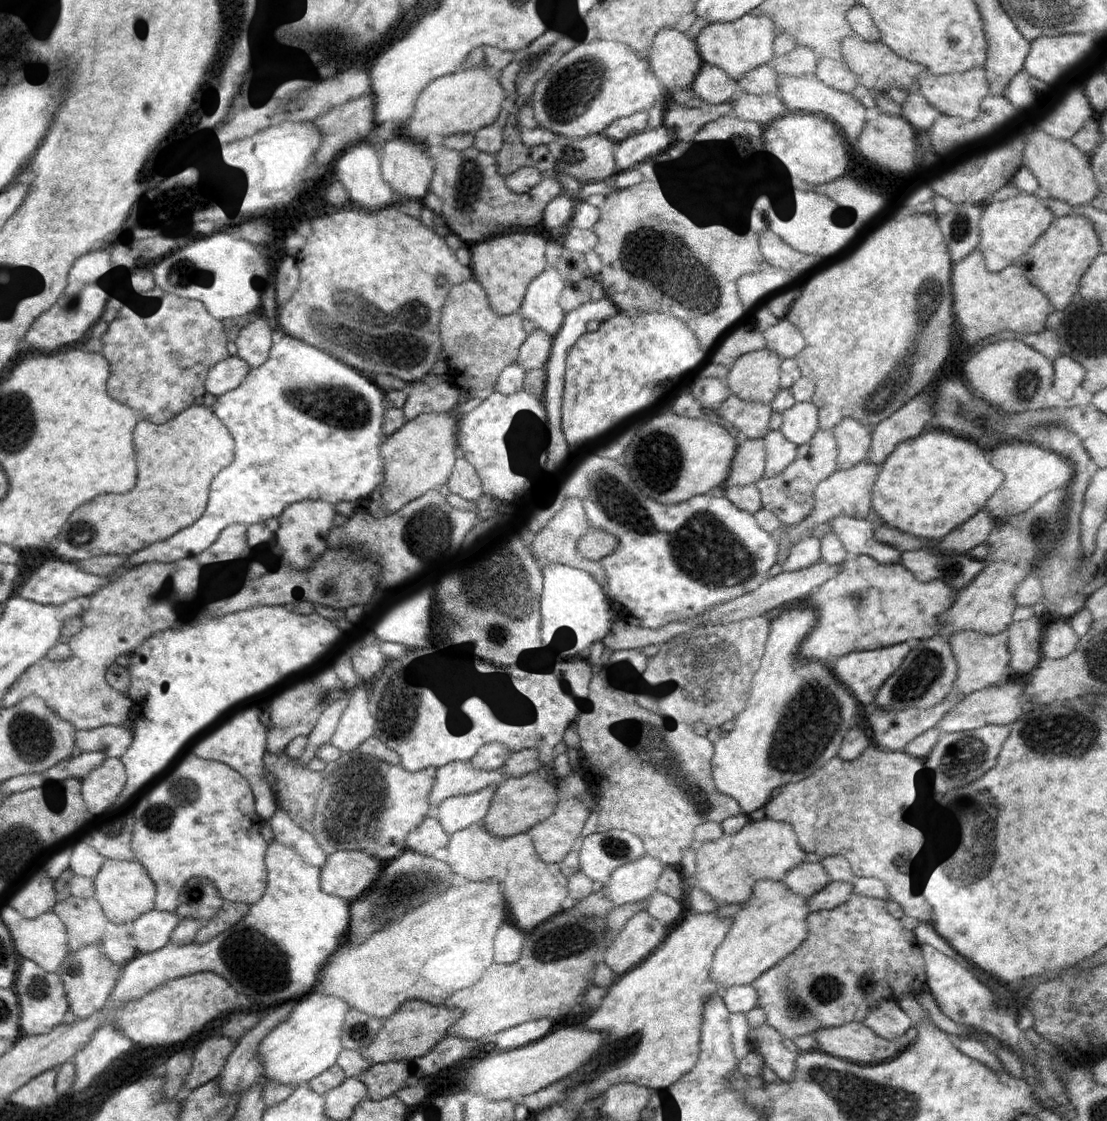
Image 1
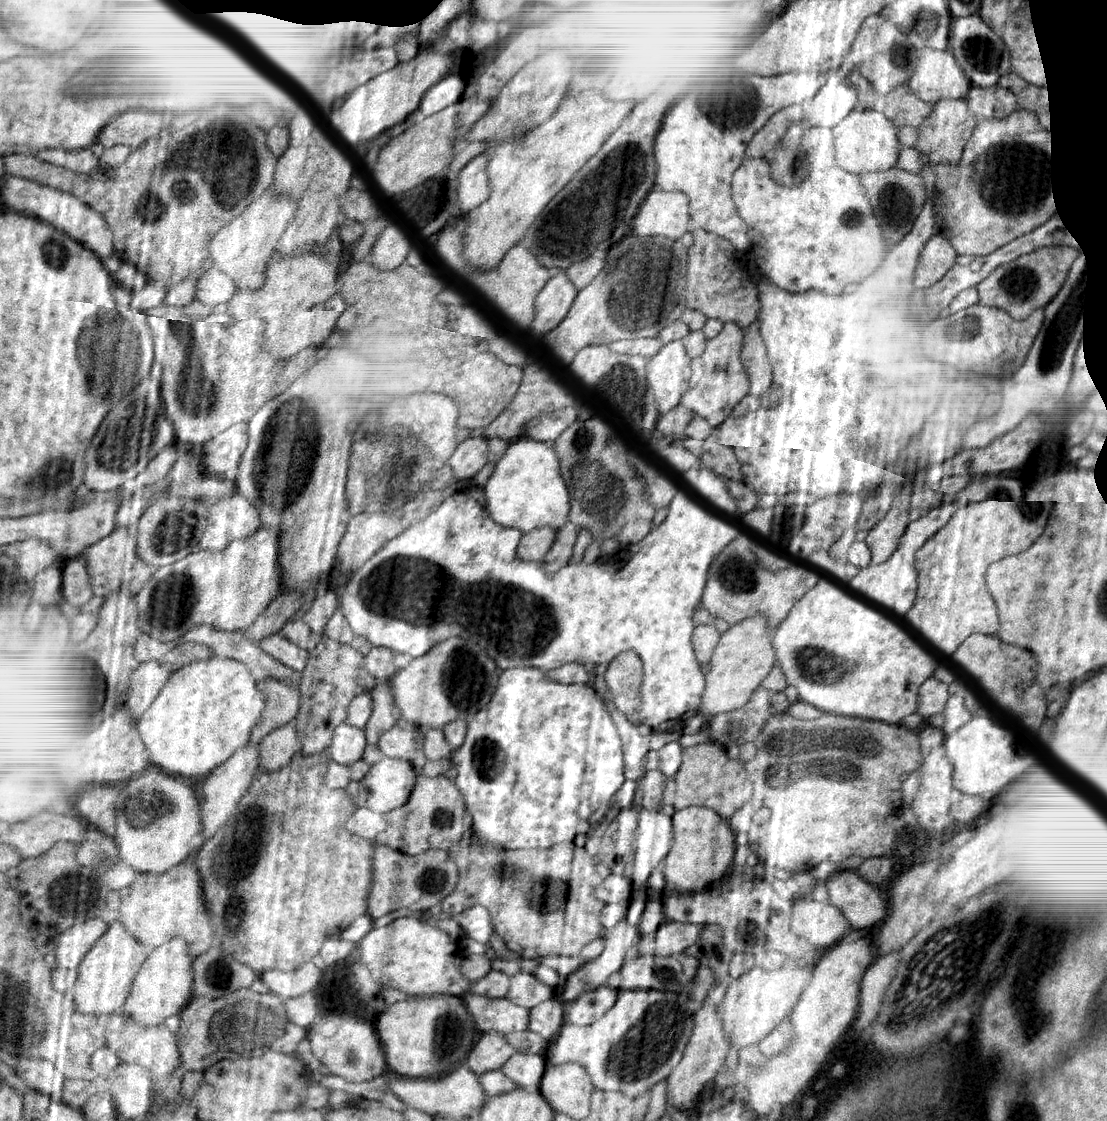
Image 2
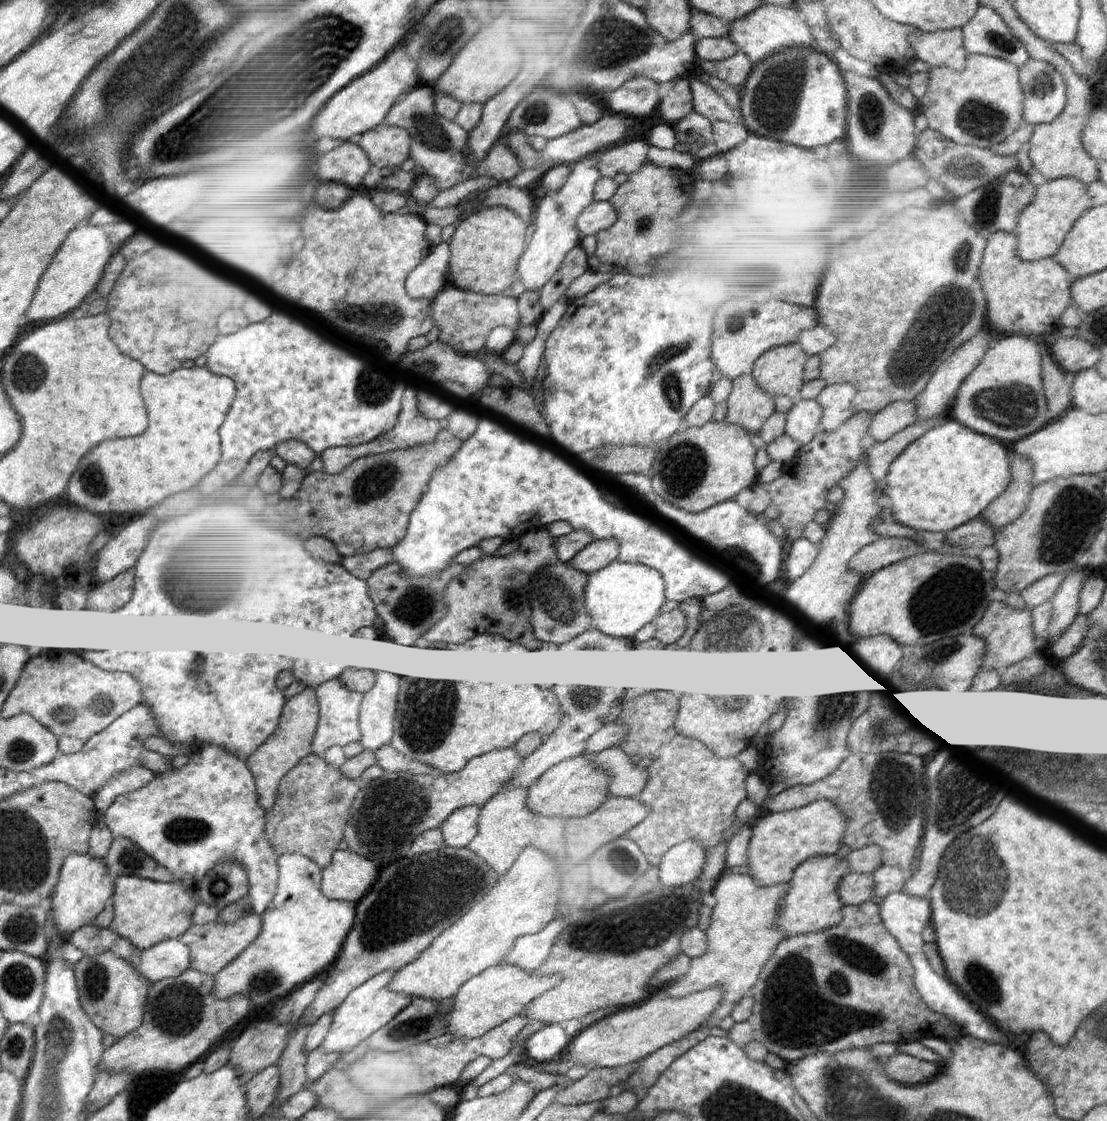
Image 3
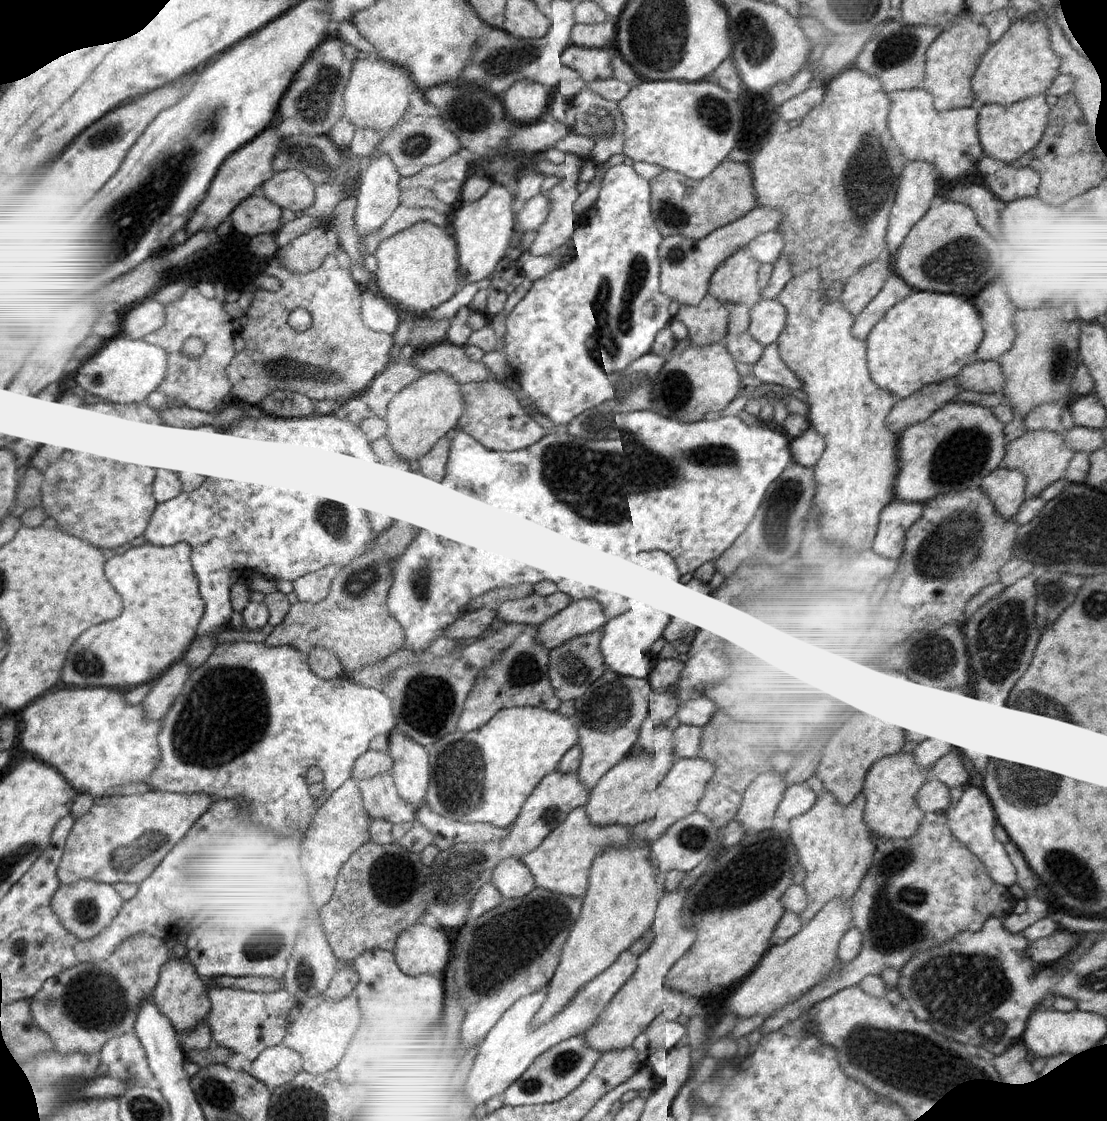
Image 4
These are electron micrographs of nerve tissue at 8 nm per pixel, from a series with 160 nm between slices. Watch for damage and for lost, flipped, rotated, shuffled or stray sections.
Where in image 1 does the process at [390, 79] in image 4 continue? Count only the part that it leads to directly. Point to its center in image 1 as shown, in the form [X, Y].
[462, 103]

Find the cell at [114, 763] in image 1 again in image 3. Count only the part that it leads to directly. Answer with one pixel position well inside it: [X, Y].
[140, 777]

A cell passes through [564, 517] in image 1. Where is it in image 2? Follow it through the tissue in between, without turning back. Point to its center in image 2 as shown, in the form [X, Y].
[557, 554]

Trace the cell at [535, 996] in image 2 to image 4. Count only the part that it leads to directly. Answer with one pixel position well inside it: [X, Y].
[602, 121]

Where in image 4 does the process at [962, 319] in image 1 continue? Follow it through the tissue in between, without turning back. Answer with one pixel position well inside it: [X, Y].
[950, 139]

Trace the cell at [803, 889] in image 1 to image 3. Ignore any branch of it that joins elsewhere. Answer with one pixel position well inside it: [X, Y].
[856, 889]

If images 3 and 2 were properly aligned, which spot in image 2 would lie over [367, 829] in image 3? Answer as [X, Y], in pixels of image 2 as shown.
[658, 270]

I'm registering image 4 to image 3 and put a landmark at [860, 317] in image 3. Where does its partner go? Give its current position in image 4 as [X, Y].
[793, 221]

